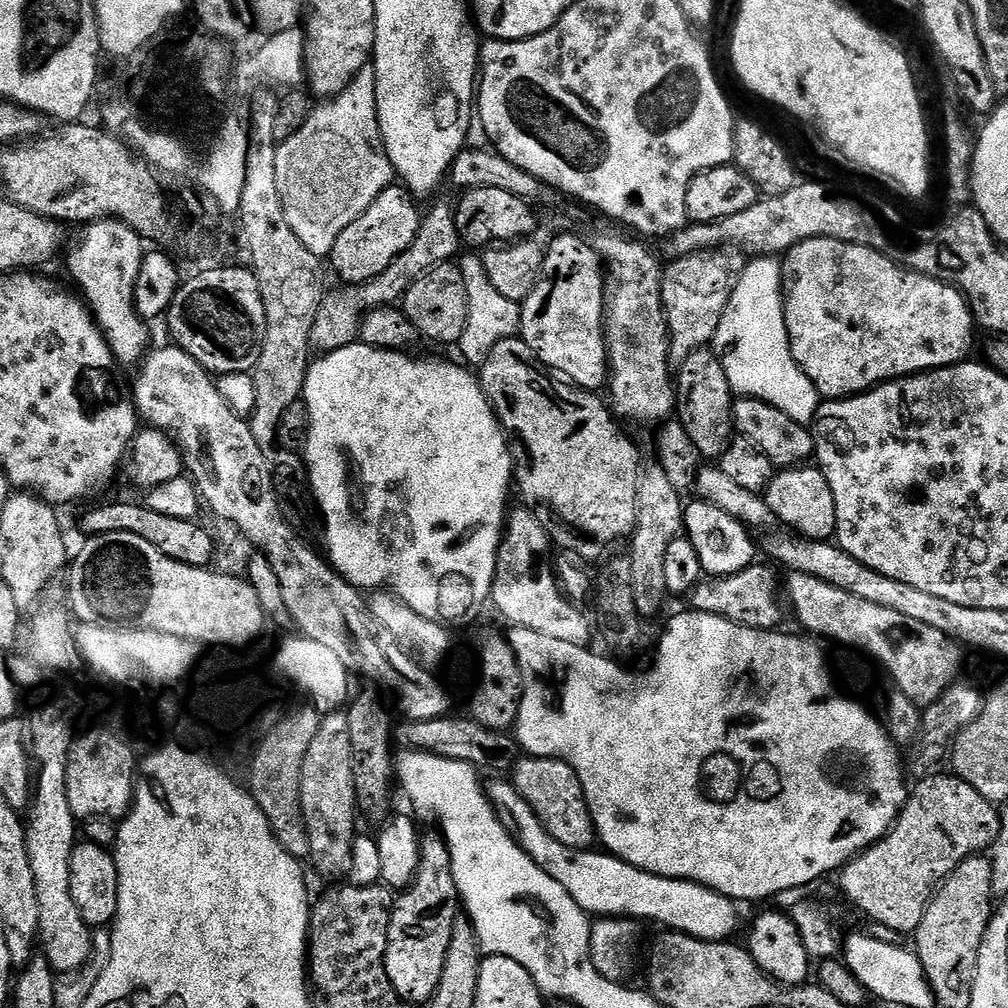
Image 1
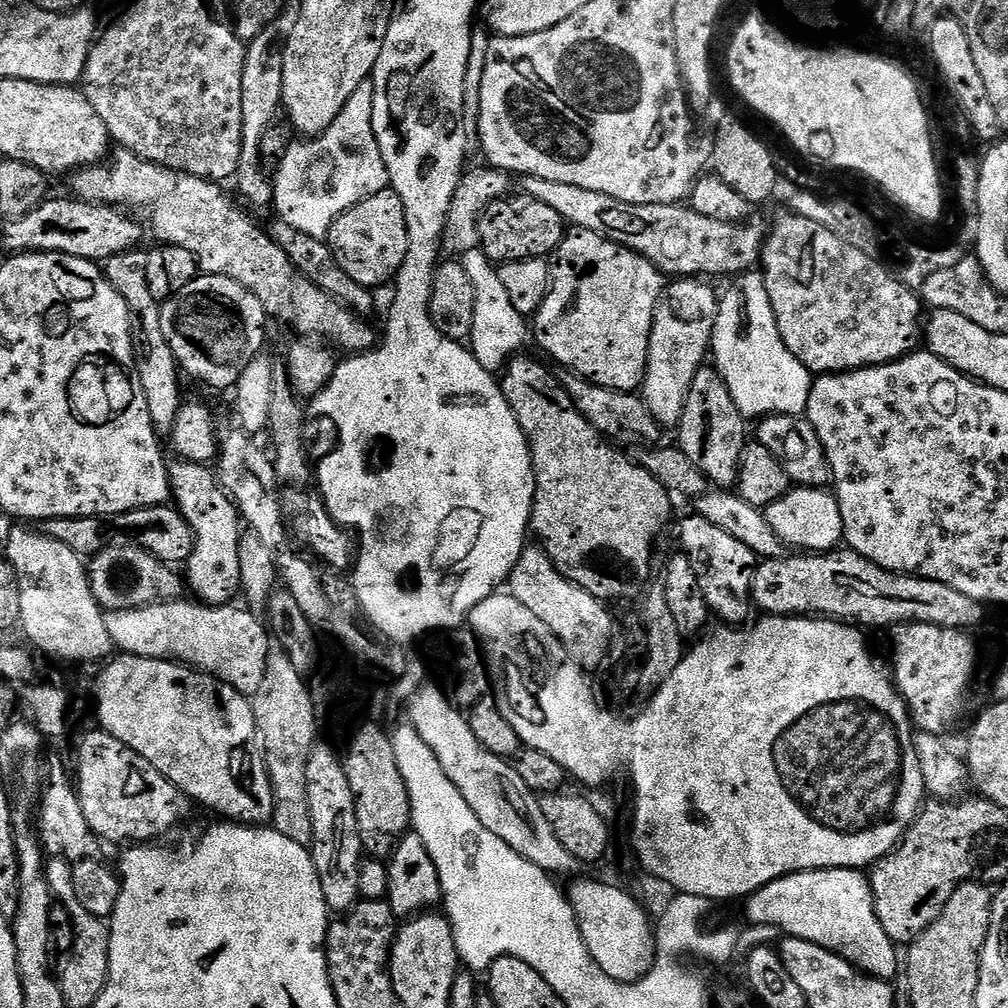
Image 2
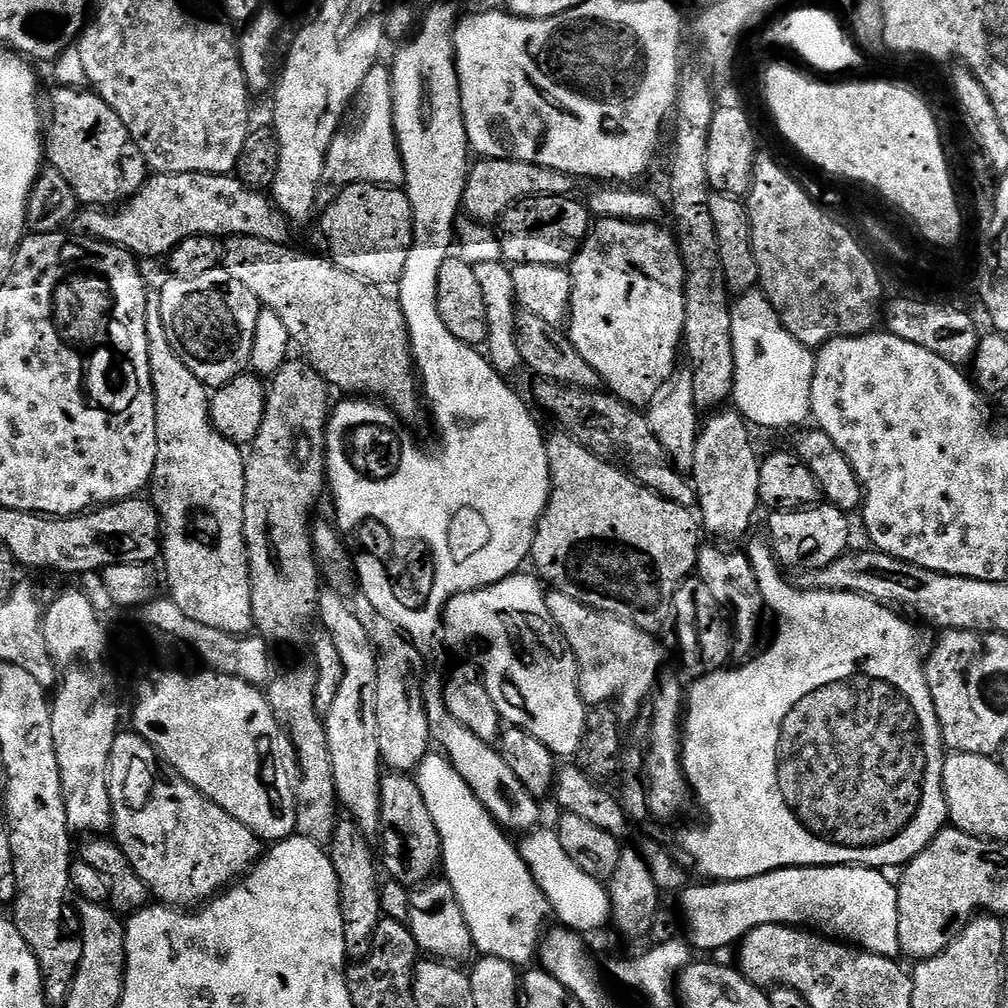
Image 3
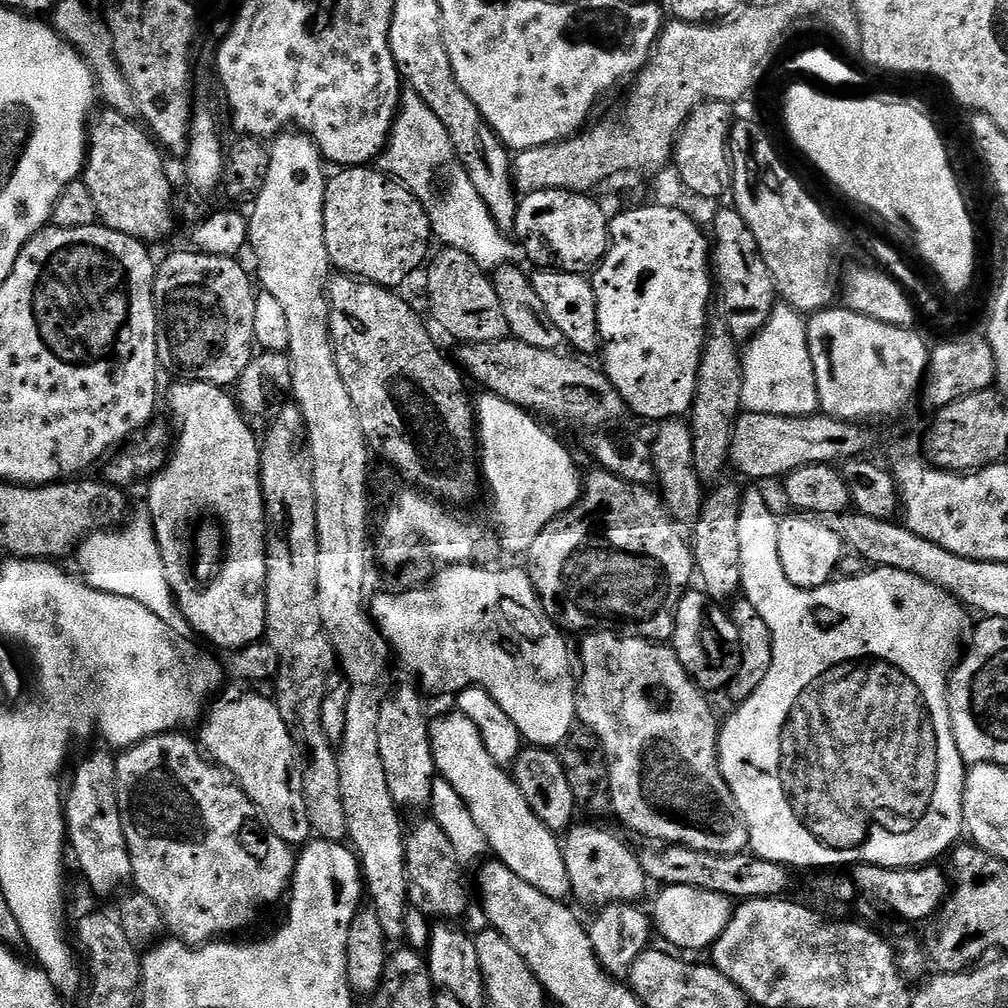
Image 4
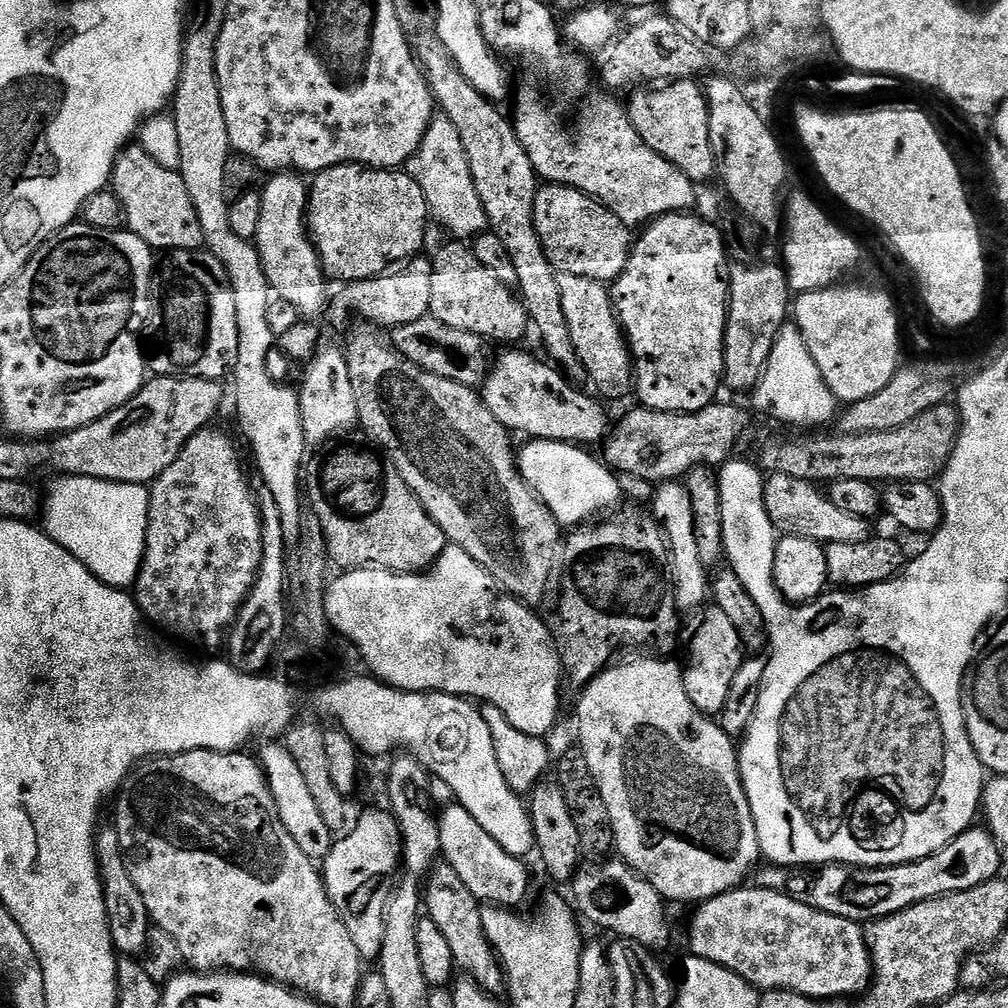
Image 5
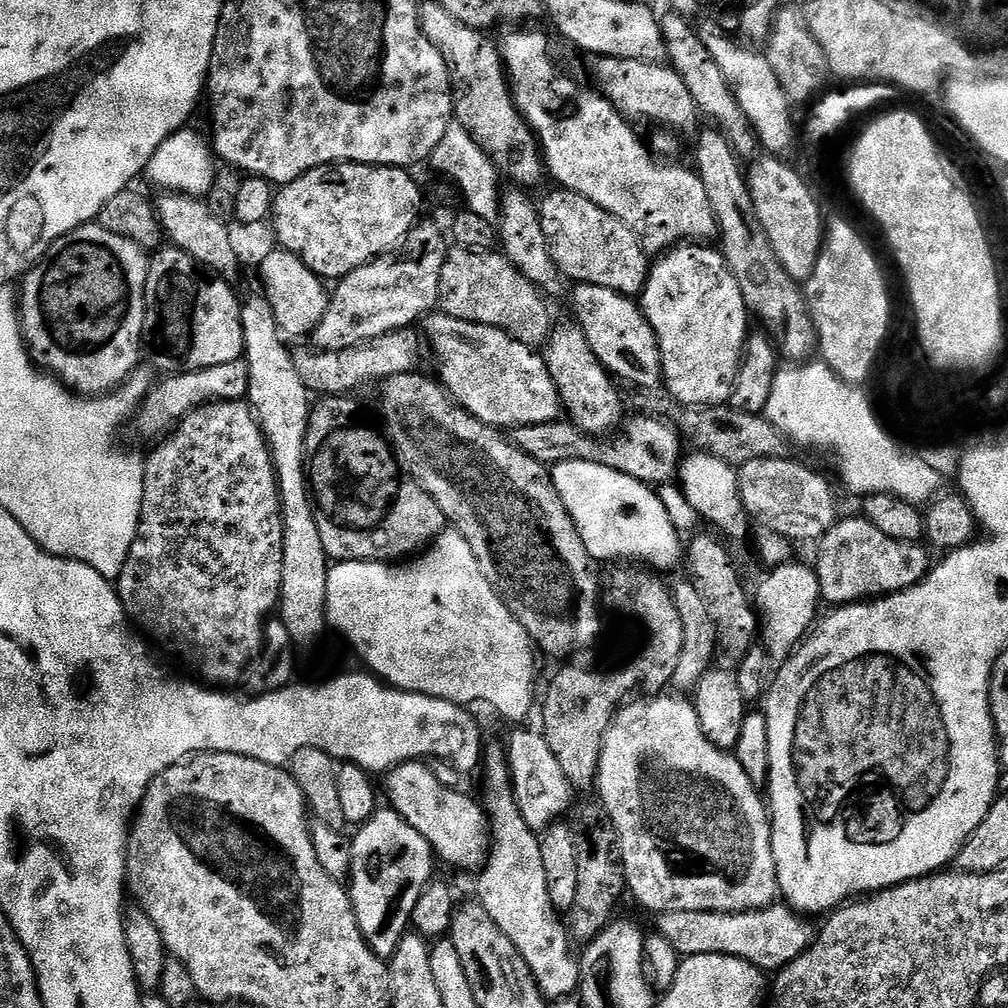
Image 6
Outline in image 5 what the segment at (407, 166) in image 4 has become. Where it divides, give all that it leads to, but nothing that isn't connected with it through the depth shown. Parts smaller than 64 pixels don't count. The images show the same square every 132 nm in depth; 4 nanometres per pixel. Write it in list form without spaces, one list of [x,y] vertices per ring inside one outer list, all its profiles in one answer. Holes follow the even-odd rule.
[[[433,115],[428,133],[408,160],[406,171],[418,186],[422,186],[431,219],[435,223],[437,220],[446,231],[453,232],[456,235],[453,237],[475,238],[488,228],[486,210],[482,210],[478,190],[474,190],[474,178],[470,174],[470,162],[466,158],[462,138],[458,138],[458,130],[448,116]]]

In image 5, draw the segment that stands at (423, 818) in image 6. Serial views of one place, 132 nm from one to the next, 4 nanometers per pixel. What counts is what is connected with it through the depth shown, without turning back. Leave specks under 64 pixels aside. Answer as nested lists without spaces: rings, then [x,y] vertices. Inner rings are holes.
[[[452,802],[443,813],[439,813],[440,856],[447,867],[452,868],[462,878],[462,882],[474,894],[474,898],[484,906],[495,906],[509,910],[519,909],[520,903],[528,896],[528,868],[523,859],[506,854],[482,826],[474,819],[474,814],[461,804]]]

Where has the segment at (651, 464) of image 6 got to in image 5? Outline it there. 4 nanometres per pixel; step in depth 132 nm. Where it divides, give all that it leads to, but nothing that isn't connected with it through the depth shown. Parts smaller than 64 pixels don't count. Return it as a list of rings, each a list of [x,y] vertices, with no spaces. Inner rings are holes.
[[[713,402],[701,412],[655,412],[652,408],[636,406],[617,428],[615,425],[614,431],[603,441],[603,463],[617,473],[625,472],[634,474],[634,478],[649,480],[653,486],[679,481],[696,468],[707,466],[713,470],[719,469],[737,455],[736,447],[752,424],[752,416],[746,409],[736,404],[720,403]]]

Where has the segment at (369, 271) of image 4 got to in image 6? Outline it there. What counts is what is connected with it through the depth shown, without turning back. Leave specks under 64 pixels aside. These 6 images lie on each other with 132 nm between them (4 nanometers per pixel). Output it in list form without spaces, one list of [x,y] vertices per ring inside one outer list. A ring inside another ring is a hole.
[[[327,164],[321,168],[310,170],[306,174],[302,174],[302,178],[294,178],[294,182],[283,185],[275,193],[272,202],[270,223],[273,230],[276,231],[279,247],[283,251],[297,256],[316,276],[328,282],[339,281],[340,277],[358,270],[358,266],[366,266],[372,260],[376,260],[378,257],[393,251],[397,246],[403,244],[404,239],[411,234],[413,228],[421,223],[422,215],[420,216],[420,207],[424,204],[424,196],[420,193],[420,188],[416,185],[416,180],[411,176],[412,174],[407,168],[380,168],[377,164]]]

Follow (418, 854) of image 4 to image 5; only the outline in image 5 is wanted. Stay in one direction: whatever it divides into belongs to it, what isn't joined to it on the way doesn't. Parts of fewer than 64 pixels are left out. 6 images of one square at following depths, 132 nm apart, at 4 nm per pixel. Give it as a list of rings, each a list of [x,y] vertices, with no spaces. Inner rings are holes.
[[[436,866],[431,872],[428,892],[426,888],[422,896],[427,919],[432,920],[434,926],[438,926],[438,930],[442,930],[442,935],[446,937],[446,943],[450,946],[450,954],[454,954],[457,969],[461,973],[467,974],[484,992],[503,993],[506,988],[504,968],[486,938],[486,930],[482,926],[480,901],[474,898],[474,894],[470,894],[469,888],[463,884],[462,878],[458,878],[454,869]]]

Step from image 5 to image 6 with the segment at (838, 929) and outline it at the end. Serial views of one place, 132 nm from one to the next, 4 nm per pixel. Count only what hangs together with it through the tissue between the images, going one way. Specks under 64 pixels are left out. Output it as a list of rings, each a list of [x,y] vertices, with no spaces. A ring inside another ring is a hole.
[[[784,902],[748,912],[665,912],[655,920],[660,927],[657,928],[659,935],[666,937],[681,957],[720,953],[742,958],[761,970],[785,968],[801,956],[814,939],[814,928],[804,921],[807,919]]]

